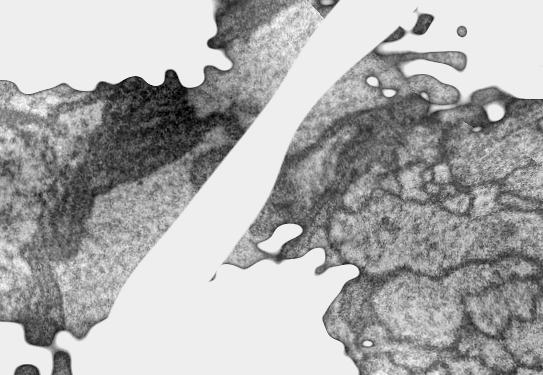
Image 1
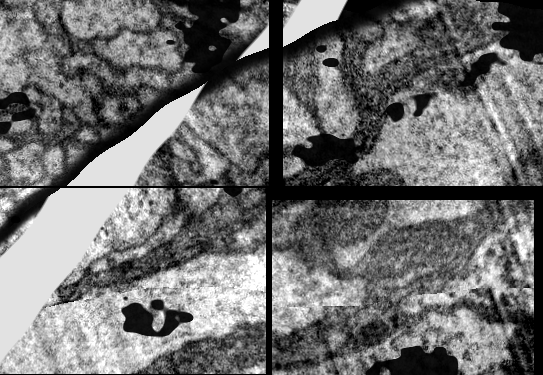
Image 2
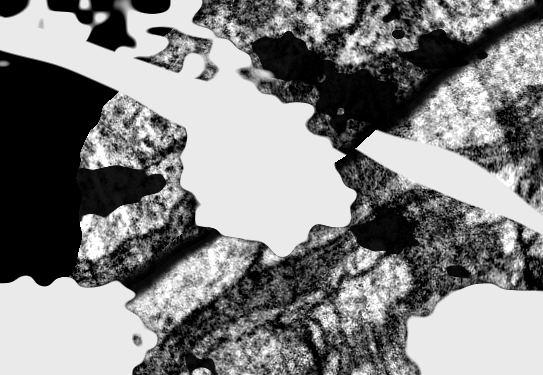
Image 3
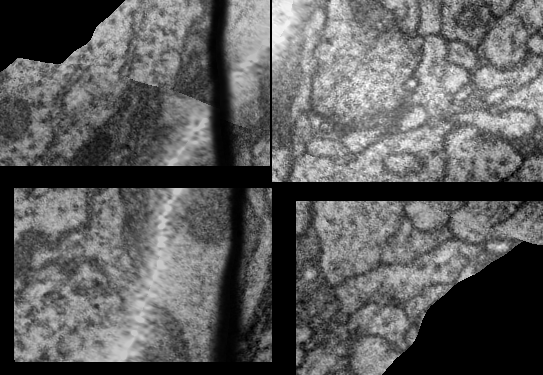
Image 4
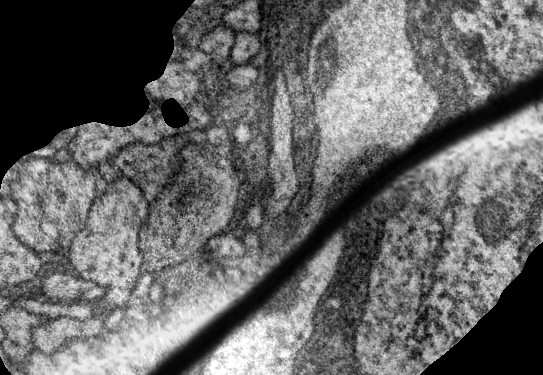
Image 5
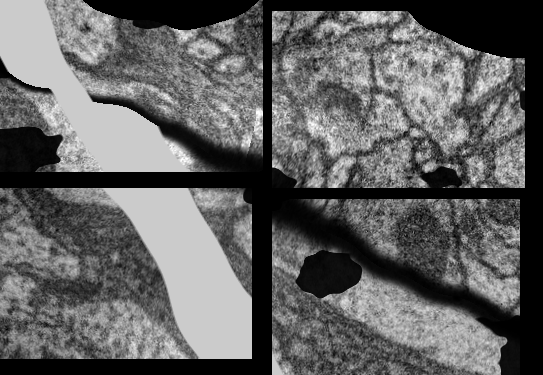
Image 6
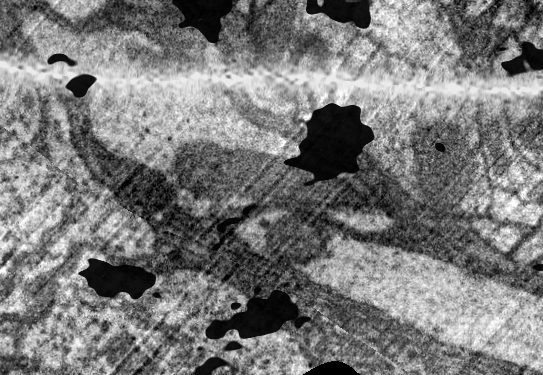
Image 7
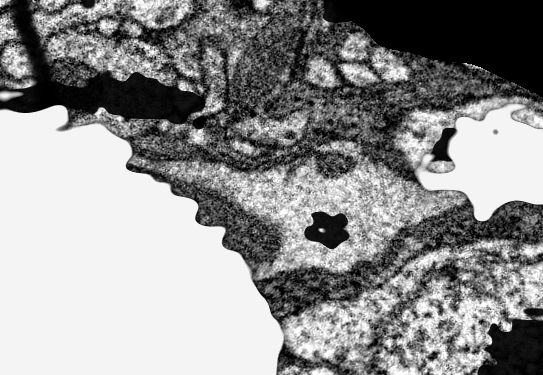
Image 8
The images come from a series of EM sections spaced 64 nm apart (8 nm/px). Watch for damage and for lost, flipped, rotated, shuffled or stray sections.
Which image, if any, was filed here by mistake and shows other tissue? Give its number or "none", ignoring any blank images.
none

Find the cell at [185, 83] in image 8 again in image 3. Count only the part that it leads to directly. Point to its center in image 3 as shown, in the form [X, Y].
[325, 314]

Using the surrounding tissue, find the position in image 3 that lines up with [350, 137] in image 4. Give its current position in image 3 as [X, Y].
[326, 350]

